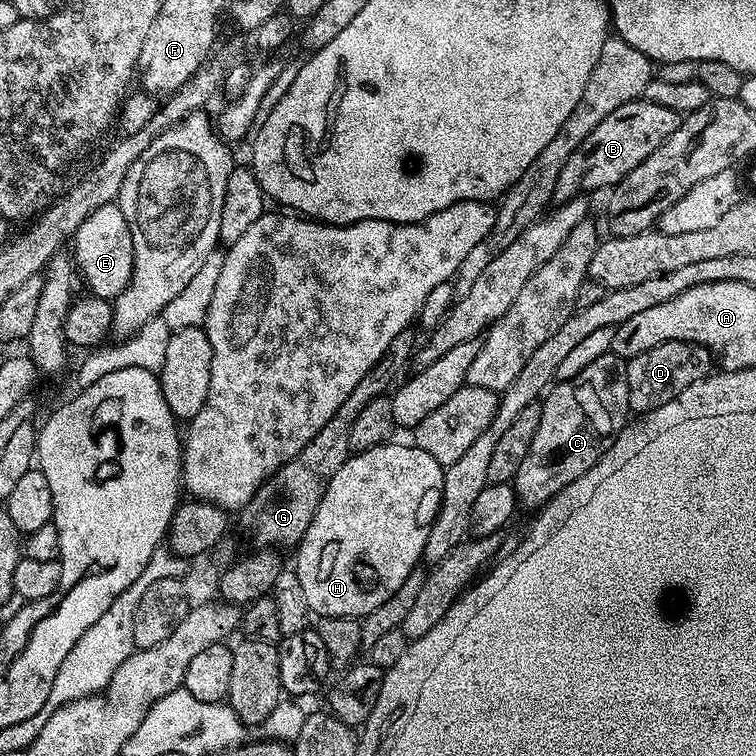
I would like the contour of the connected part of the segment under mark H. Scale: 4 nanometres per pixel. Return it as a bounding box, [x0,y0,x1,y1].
[294,442,444,618]

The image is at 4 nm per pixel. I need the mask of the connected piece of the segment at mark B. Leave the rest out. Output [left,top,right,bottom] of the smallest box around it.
[552,98,681,201]

